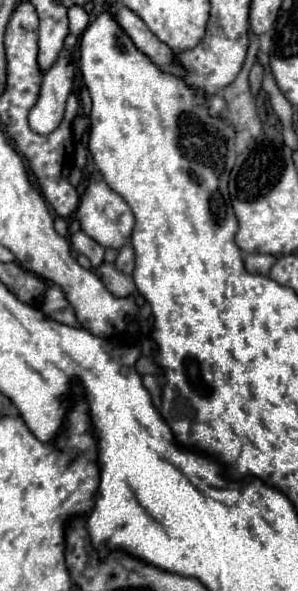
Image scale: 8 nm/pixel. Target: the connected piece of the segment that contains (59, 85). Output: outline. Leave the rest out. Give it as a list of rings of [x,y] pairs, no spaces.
[[[69,35],[65,39],[65,47],[61,51],[59,61],[43,75],[39,99],[29,111],[29,127],[39,135],[55,131],[59,127],[59,121],[63,119],[67,95],[73,91],[75,67],[69,61],[69,55],[75,45],[77,37]]]

